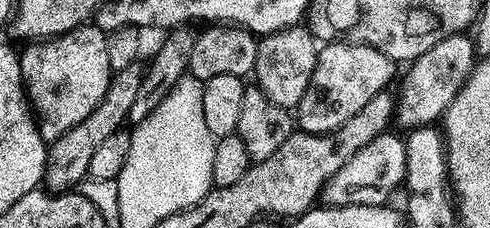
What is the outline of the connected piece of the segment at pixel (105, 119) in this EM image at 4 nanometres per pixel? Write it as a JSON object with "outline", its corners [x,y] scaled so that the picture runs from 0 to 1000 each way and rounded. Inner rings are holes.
{"outline":[[[276,268],[257,298],[243,303],[229,320],[222,390],[214,404],[214,425],[190,496],[182,500],[171,535],[145,557],[124,596],[106,618],[96,662],[94,746],[90,754],[90,820],[108,851],[147,838],[159,820],[182,759],[180,728],[186,689],[202,654],[206,632],[222,596],[245,566],[261,522],[267,461],[284,399],[294,338],[294,285],[286,268]]]}

